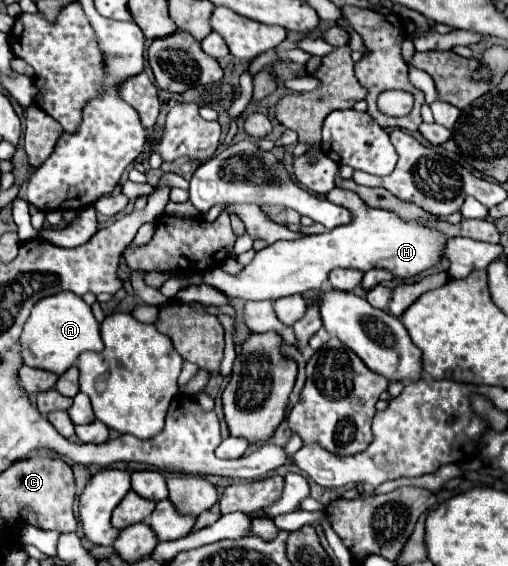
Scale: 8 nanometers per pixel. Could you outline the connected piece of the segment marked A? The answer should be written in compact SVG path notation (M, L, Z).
M59 292L55 296L39 300L33 306L31 316L27 318L23 334L19 338L19 354L25 366L41 368L61 376L67 368L71 368L77 362L79 354L85 350L101 352L103 340L99 334L99 322L95 320L91 306L87 306L77 294Z

